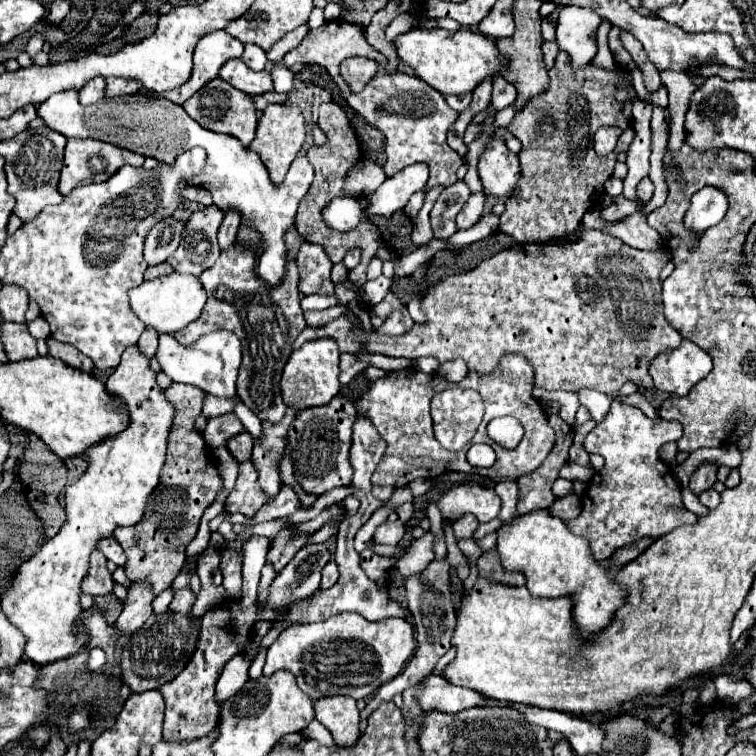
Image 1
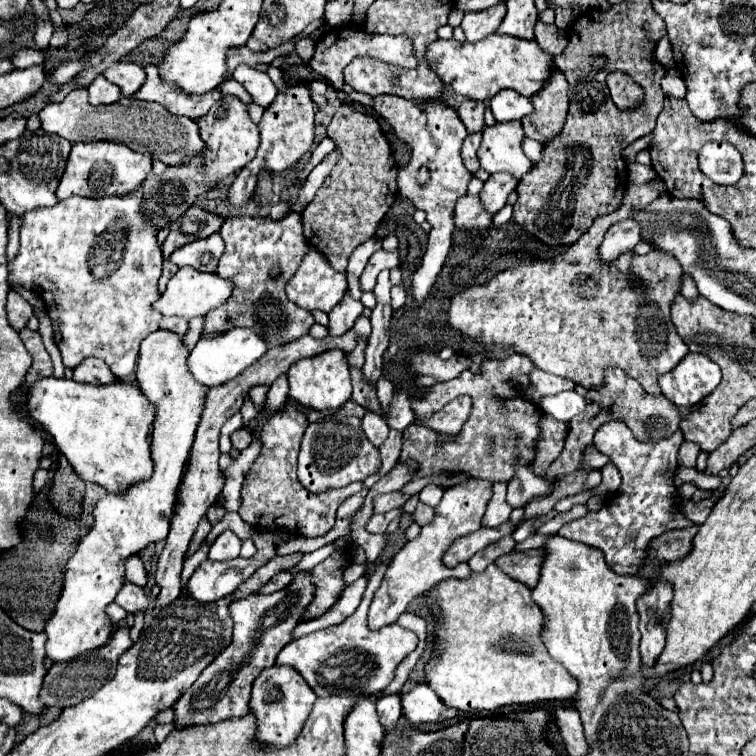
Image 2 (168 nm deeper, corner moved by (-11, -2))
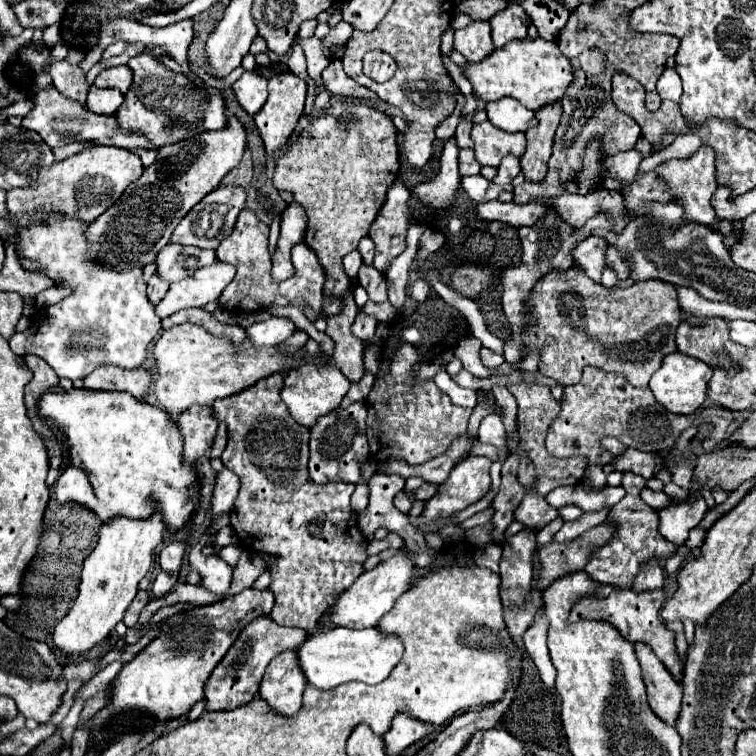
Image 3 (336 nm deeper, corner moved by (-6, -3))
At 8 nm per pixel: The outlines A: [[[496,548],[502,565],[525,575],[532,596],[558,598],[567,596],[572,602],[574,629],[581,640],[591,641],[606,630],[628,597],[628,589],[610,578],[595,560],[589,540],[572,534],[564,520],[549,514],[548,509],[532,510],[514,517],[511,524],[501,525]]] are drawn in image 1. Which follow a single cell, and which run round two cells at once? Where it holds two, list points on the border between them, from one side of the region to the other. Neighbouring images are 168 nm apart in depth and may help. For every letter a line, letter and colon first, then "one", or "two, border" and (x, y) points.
A: one

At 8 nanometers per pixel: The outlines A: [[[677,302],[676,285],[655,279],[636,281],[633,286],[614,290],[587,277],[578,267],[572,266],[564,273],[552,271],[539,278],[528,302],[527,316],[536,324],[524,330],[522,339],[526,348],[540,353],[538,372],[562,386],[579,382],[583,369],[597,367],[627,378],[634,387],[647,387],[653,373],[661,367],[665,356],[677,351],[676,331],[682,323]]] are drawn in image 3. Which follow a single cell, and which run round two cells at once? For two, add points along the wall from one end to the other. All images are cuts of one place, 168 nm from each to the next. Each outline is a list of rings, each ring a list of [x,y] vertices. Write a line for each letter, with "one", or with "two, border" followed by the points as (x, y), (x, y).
A: one

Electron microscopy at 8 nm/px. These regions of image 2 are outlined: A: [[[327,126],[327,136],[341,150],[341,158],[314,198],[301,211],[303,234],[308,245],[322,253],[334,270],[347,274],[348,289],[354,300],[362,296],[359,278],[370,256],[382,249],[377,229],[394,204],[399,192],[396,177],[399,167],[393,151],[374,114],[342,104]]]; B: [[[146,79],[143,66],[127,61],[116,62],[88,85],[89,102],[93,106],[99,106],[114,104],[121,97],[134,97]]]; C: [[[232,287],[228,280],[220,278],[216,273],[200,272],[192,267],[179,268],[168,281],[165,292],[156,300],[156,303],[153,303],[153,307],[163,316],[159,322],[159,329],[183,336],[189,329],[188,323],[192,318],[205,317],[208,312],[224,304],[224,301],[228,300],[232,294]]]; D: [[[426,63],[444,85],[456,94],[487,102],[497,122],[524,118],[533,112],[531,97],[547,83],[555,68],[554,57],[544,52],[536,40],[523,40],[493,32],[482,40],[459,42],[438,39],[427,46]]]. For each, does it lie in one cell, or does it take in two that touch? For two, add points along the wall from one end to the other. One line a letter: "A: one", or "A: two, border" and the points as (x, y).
A: two, border (375, 236), (366, 239), (349, 255), (345, 272)
B: two, border (102, 75), (120, 90), (121, 96)
C: two, border (163, 317), (175, 315), (188, 322)
D: two, border (530, 99), (510, 87), (506, 87), (494, 95), (488, 102)

